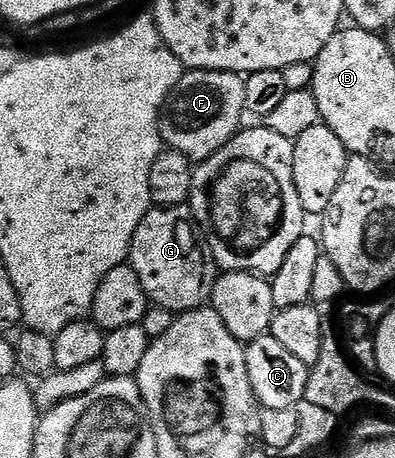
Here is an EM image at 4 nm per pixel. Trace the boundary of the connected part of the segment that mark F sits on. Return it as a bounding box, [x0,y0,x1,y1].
[160,69,246,163]

